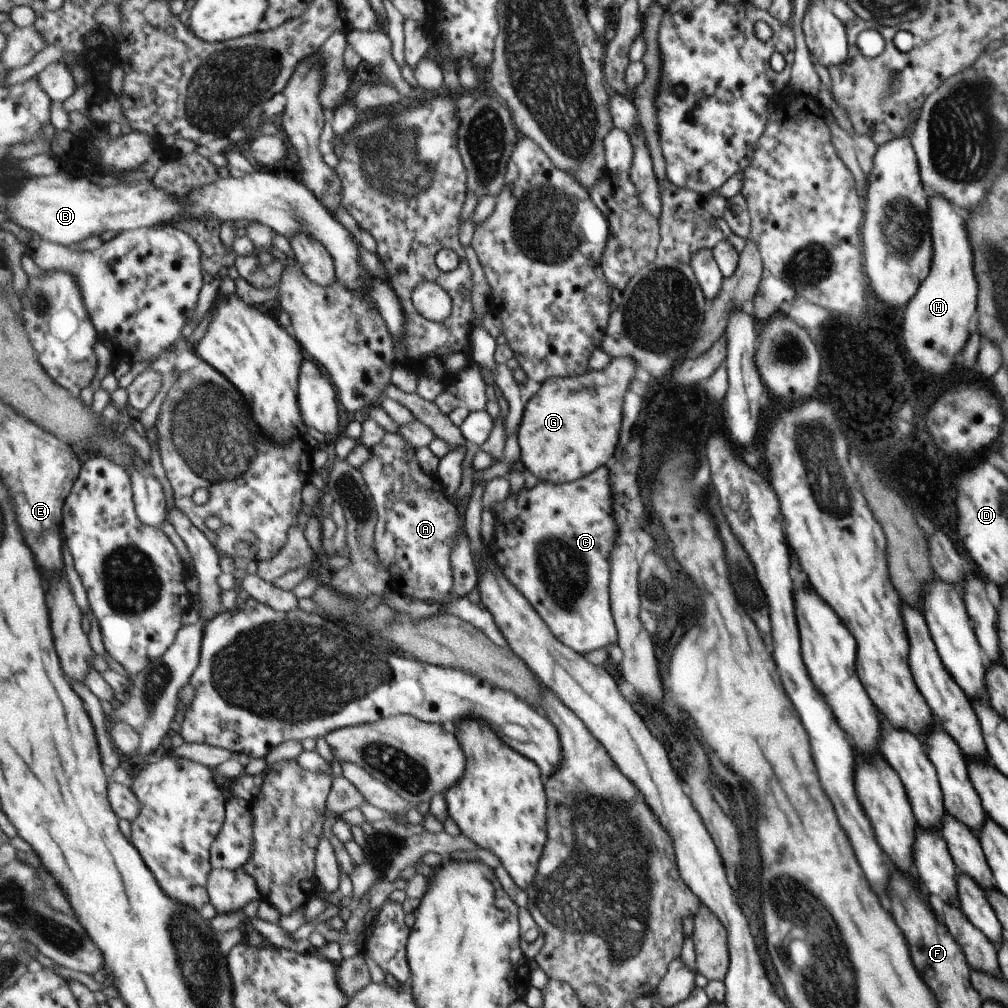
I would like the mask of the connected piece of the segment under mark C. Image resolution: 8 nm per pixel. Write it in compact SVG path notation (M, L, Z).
M599 468L595 470L591 476L583 478L567 484L553 484L547 482L540 482L533 488L523 488L516 494L511 494L503 504L499 504L499 512L496 516L496 530L495 530L495 542L491 547L492 556L497 562L499 568L505 568L507 576L511 583L521 592L542 620L545 620L551 630L555 632L555 636L559 636L559 640L563 640L567 646L571 646L573 650L581 652L581 654L587 654L587 652L593 652L593 650L599 650L611 642L615 642L615 628L613 614L610 612L610 553L614 551L615 540L618 539L618 522L613 516L613 490L610 489L610 482L607 482L607 470L605 468Z

